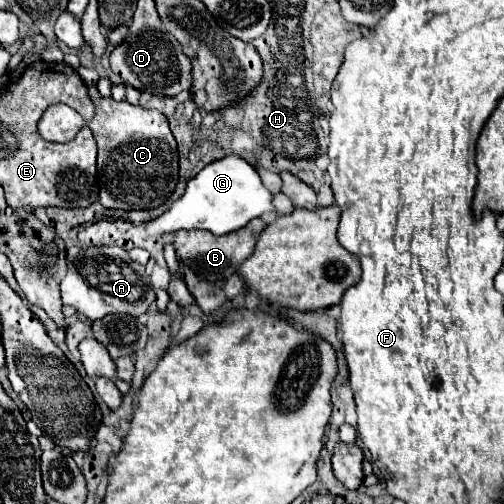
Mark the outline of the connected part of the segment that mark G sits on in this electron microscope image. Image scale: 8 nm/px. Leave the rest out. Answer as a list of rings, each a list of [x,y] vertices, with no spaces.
[[[228,155],[208,163],[186,185],[186,193],[172,203],[172,207],[150,223],[150,231],[174,233],[180,229],[208,229],[216,235],[242,229],[254,217],[274,211],[272,193],[262,185],[256,169],[238,155]]]

